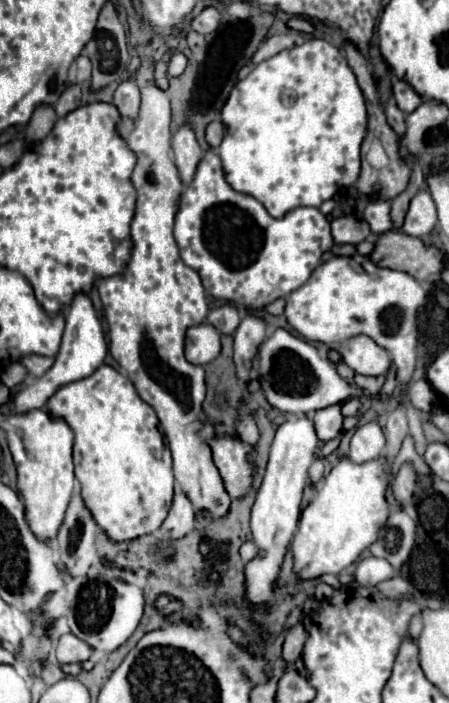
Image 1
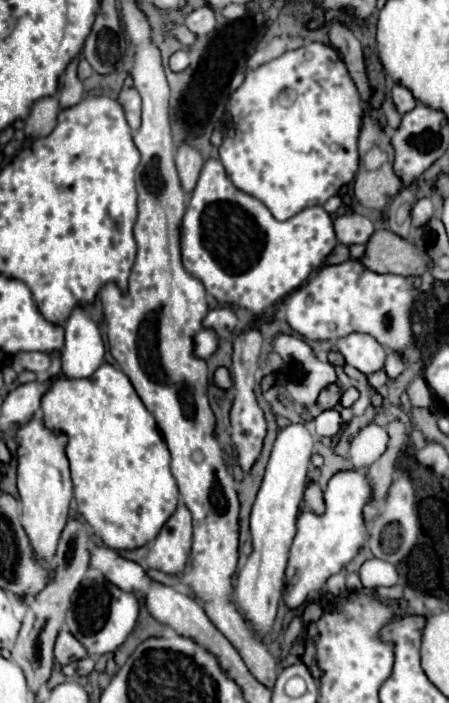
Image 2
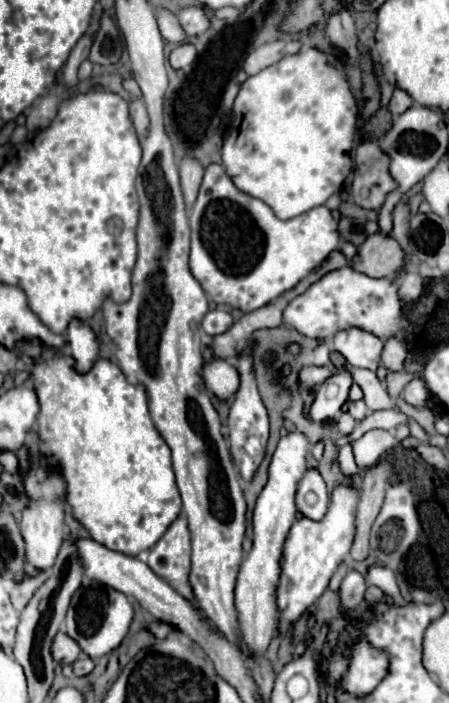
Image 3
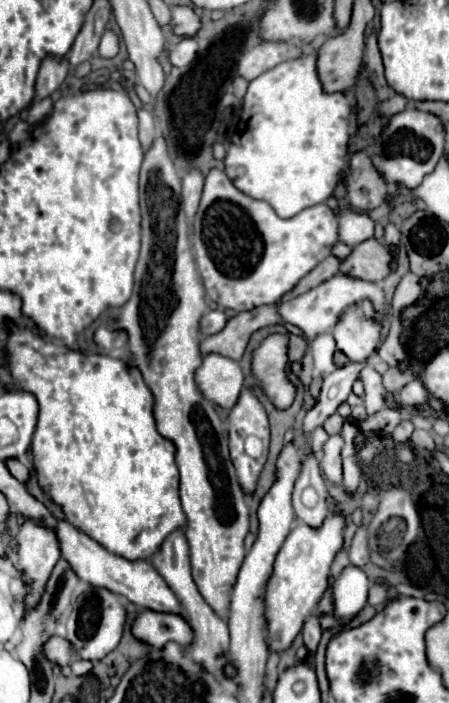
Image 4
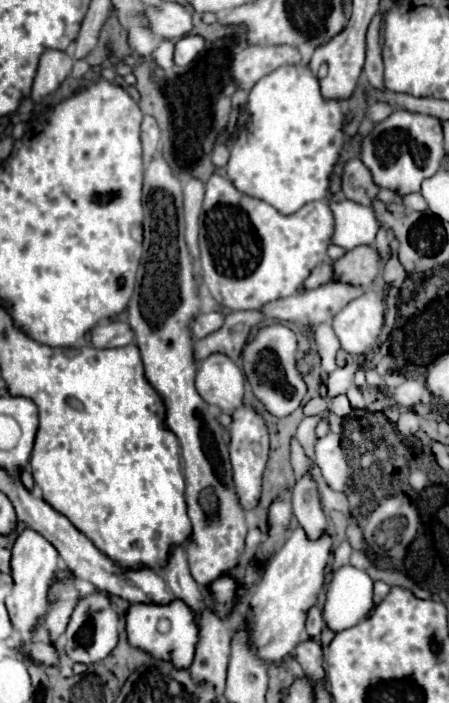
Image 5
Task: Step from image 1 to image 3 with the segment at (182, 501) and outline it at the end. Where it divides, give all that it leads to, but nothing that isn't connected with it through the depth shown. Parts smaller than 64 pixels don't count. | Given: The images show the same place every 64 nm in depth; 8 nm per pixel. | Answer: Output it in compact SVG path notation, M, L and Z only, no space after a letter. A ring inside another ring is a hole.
M180 514L164 532L164 536L150 548L146 564L152 568L152 572L164 578L172 588L176 588L182 596L194 602L194 596L188 584L190 532L188 532L188 520L184 520L184 514Z

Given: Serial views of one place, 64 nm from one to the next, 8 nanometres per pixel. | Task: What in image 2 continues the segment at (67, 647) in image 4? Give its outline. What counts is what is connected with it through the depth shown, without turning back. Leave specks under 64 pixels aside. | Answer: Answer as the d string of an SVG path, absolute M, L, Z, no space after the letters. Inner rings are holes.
M60 632L58 640L56 640L54 656L56 656L56 662L64 666L64 664L72 664L72 662L86 658L88 652L70 632Z

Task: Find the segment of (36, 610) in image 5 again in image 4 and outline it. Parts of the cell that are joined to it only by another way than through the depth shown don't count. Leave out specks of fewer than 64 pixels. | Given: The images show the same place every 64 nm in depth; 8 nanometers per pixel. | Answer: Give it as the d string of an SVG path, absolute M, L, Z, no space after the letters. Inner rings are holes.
M24 520L18 536L18 564L24 570L24 576L30 580L32 592L26 596L26 606L32 608L48 580L54 564L60 558L60 544L56 544L56 532L36 524L36 520Z

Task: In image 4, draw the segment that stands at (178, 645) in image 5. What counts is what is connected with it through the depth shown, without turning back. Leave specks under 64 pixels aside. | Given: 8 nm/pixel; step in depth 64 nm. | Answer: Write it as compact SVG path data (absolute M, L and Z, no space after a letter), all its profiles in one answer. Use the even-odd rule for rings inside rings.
M146 610L136 618L132 632L138 640L156 648L162 648L168 640L174 640L182 646L188 646L192 642L192 628L182 616L176 614L160 614Z

